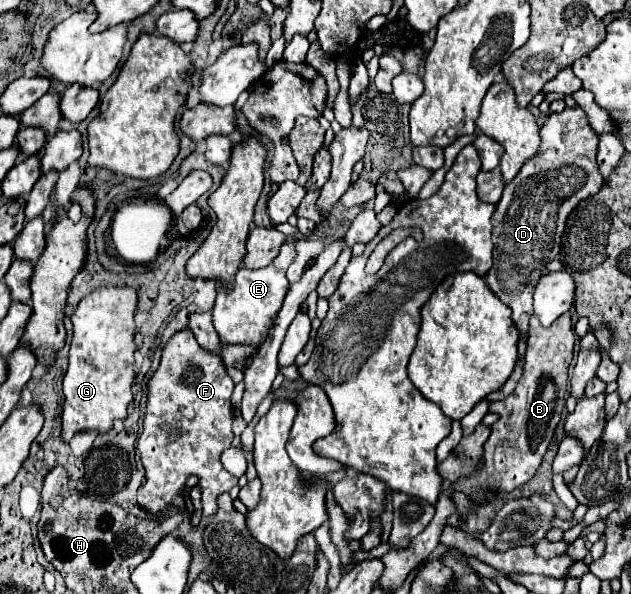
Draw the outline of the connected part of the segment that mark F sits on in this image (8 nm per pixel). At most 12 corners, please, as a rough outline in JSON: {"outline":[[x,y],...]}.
{"outline":[[176,331],[148,381],[138,451],[152,515],[204,515],[238,485],[222,357]]}

